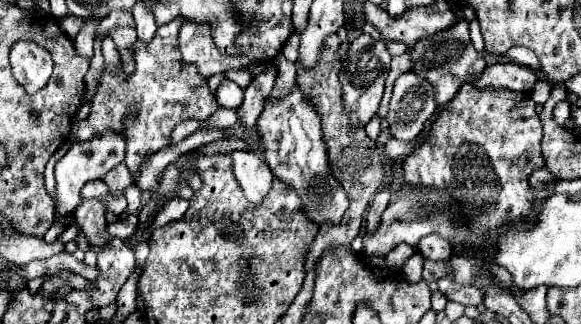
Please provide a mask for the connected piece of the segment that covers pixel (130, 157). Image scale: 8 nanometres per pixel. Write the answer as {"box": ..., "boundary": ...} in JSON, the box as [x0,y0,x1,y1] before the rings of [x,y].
{"box":[72,18,216,178],"boundary":[[[176,18],[160,26],[154,38],[148,42],[136,40],[132,50],[132,58],[136,64],[134,74],[124,74],[124,64],[118,66],[118,72],[104,70],[100,86],[90,102],[92,110],[86,120],[82,120],[72,136],[82,142],[90,140],[94,134],[102,134],[104,130],[116,130],[126,138],[126,166],[132,178],[138,176],[140,162],[146,154],[154,154],[162,150],[170,142],[170,134],[176,122],[184,118],[208,120],[216,110],[216,98],[208,88],[208,80],[196,72],[196,68],[180,64],[180,50],[176,48],[176,36],[184,20]]]}

